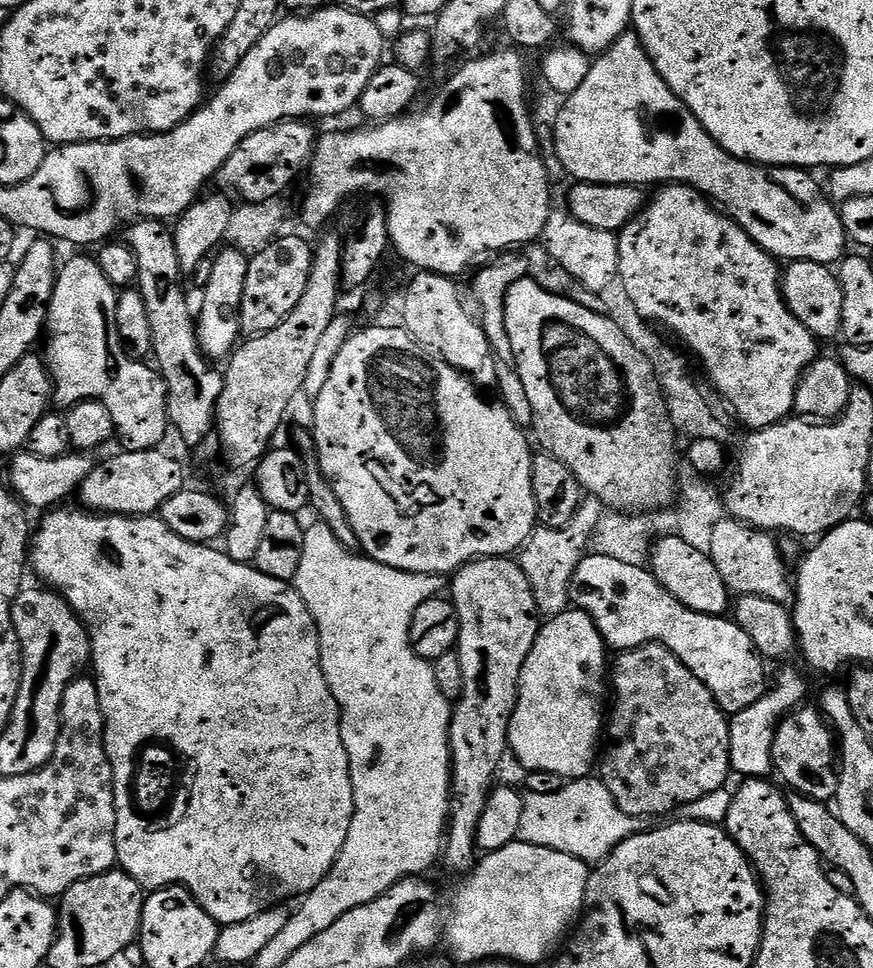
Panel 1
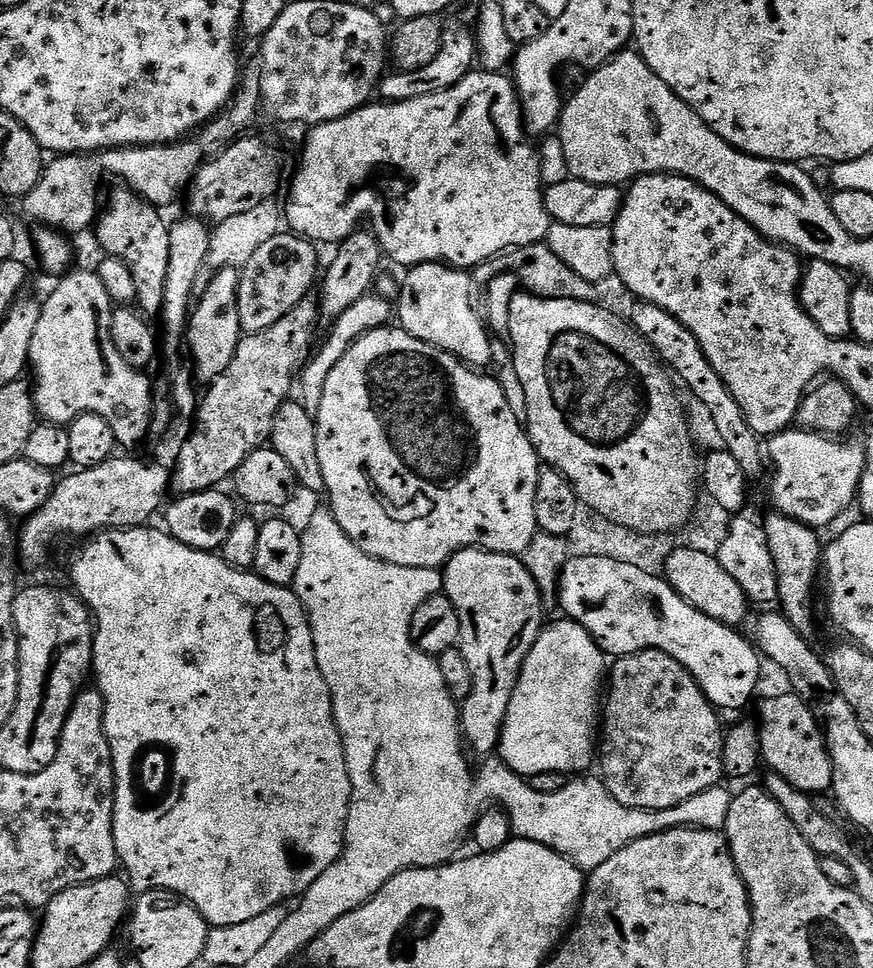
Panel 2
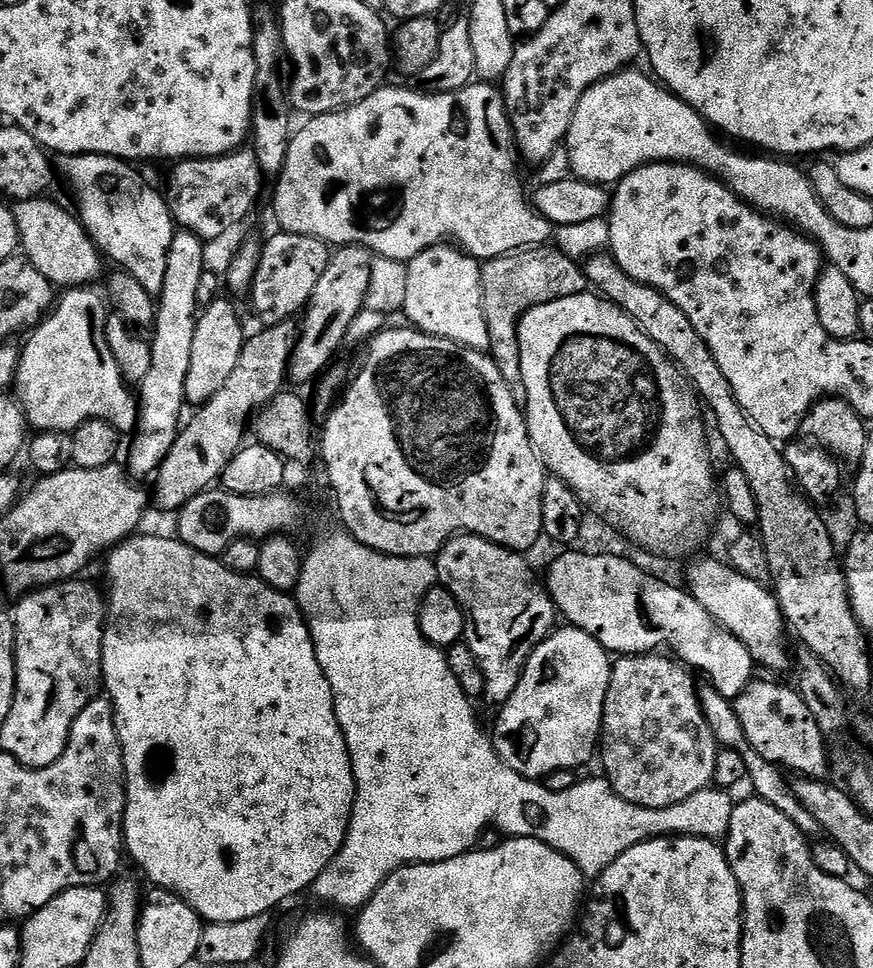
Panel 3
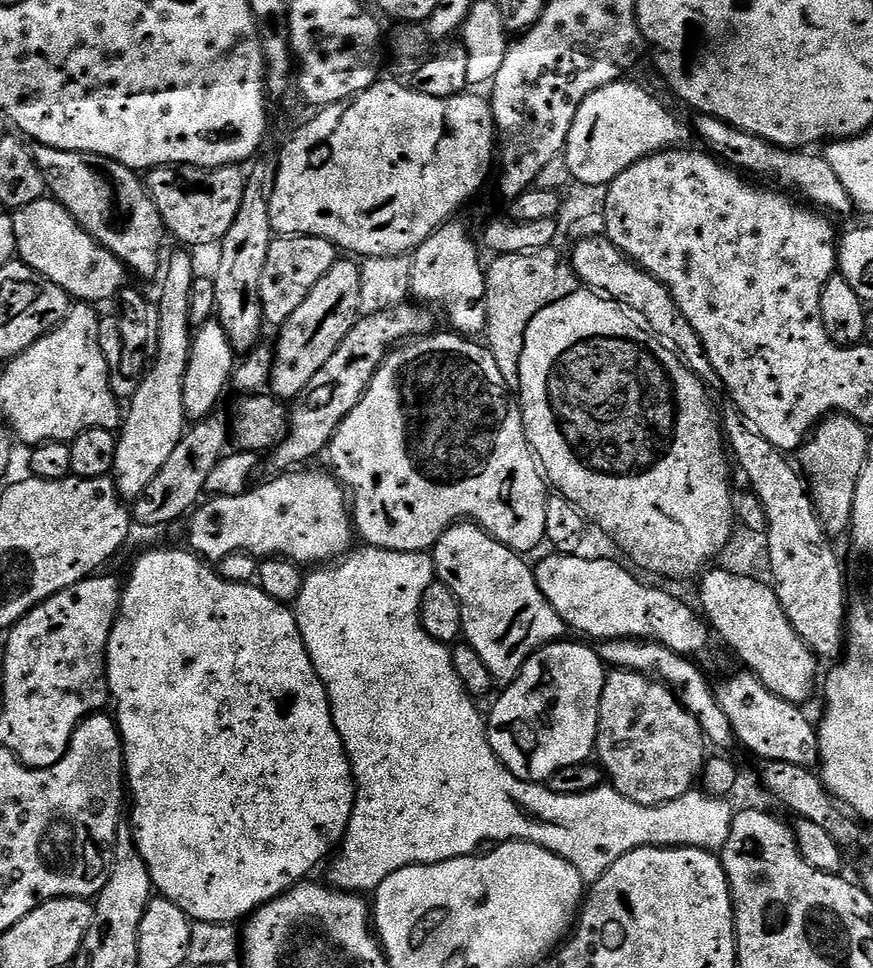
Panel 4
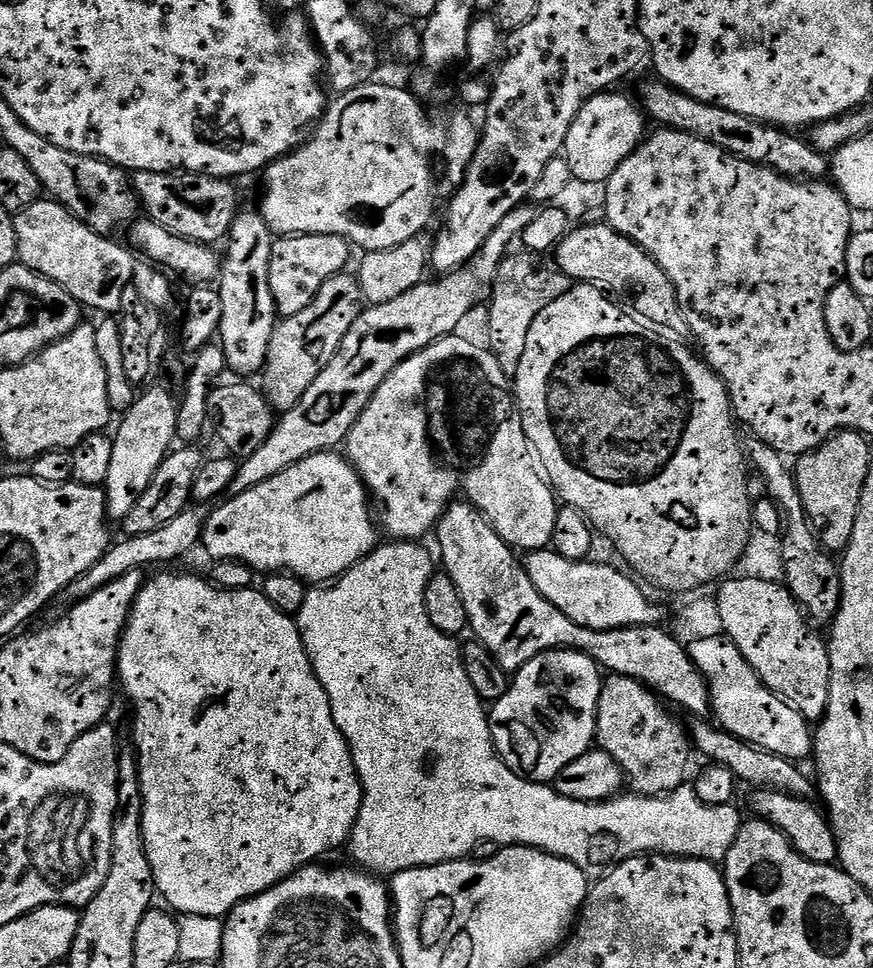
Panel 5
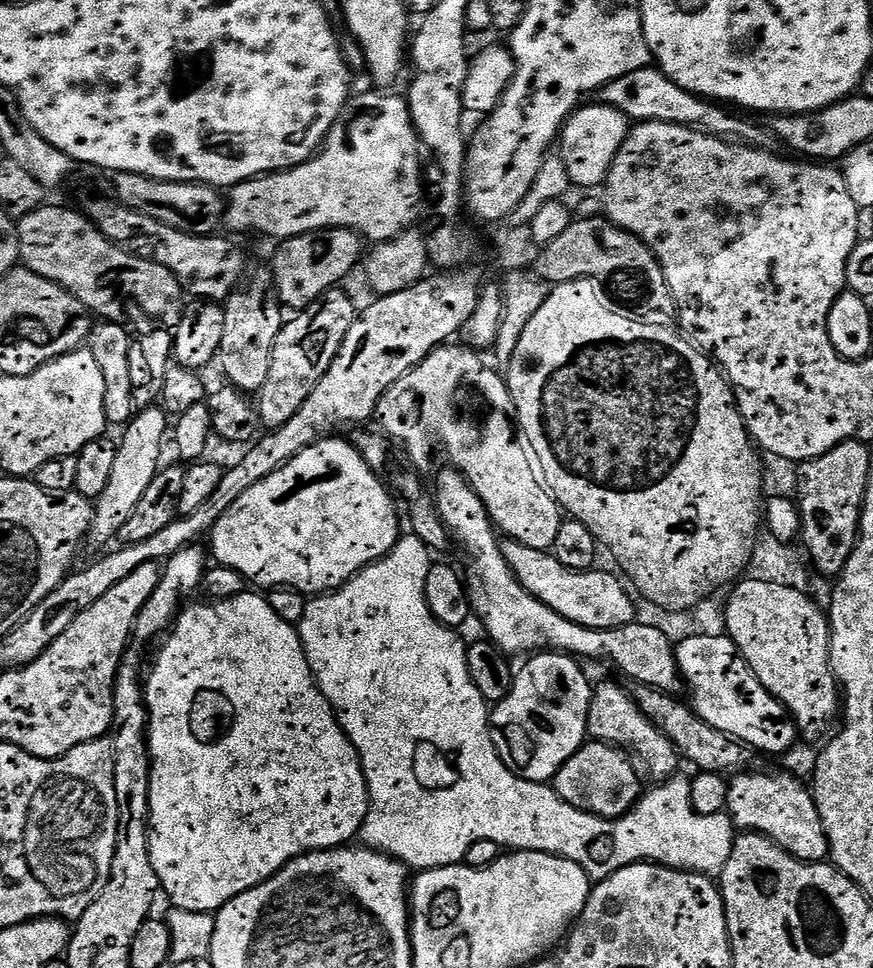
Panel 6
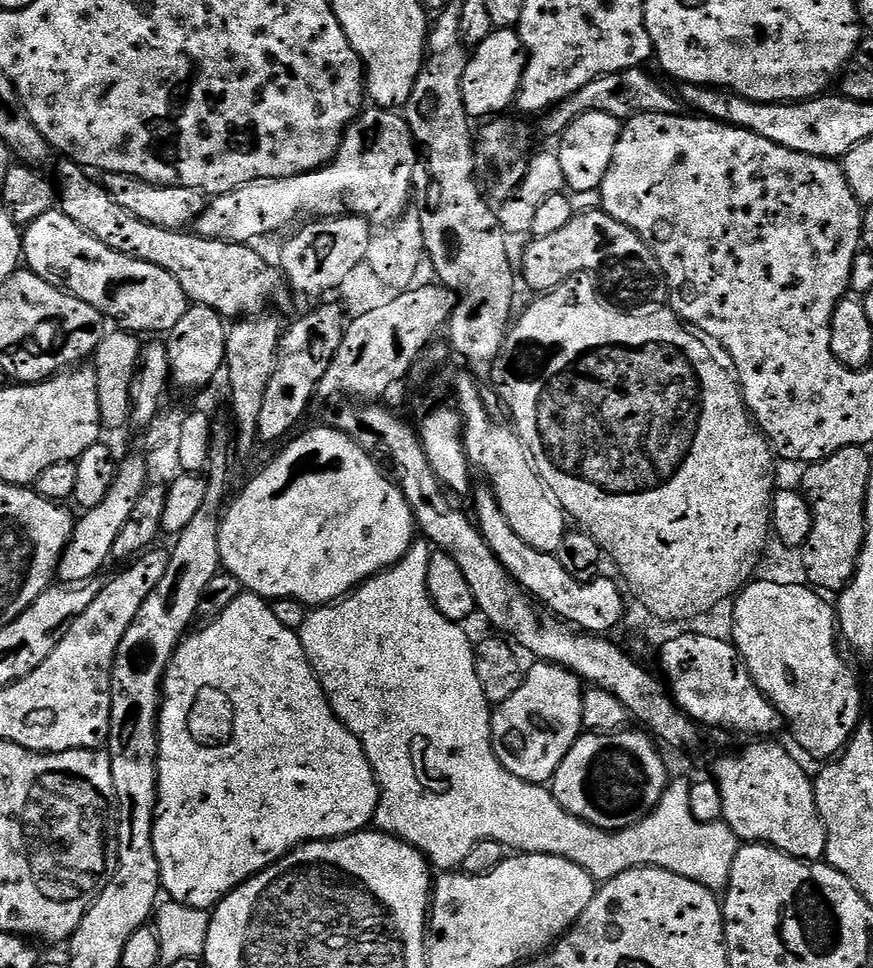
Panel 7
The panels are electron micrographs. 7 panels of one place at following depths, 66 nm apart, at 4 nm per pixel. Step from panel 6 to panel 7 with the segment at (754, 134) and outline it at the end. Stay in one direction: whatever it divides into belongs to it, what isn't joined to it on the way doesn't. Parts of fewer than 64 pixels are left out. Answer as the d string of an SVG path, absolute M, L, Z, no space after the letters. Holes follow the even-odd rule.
M641 66L622 70L621 72L611 72L605 76L594 78L582 90L570 94L561 104L557 104L543 117L544 128L548 132L563 133L582 114L597 112L598 114L610 114L615 120L621 122L629 120L632 116L646 114L647 112L657 112L658 114L677 115L681 111L682 101L675 91L671 92L662 81L656 76L648 73L647 67Z

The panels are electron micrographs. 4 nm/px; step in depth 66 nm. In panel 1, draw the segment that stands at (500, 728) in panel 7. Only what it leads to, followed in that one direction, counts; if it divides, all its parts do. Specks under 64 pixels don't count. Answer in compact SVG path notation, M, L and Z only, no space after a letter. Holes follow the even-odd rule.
M582 611L563 612L551 617L541 627L522 666L516 709L508 727L511 755L516 755L525 764L525 769L558 774L568 782L593 775L598 764L598 749L602 744L602 729L606 724L604 692L606 696L606 673L610 668L610 656L608 660L607 654L609 655L602 634L598 634L596 624Z

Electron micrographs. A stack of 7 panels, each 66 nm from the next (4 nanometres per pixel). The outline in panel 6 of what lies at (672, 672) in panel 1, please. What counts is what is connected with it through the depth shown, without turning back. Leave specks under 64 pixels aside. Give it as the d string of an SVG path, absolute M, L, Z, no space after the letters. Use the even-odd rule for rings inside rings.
M604 680L593 687L588 715L588 736L593 741L615 744L616 747L627 750L639 761L642 768L644 763L643 771L648 771L656 782L672 779L677 775L679 768L676 767L682 764L682 757L670 742L670 738L666 738L666 734L662 734L662 730L637 706L631 691L612 680Z

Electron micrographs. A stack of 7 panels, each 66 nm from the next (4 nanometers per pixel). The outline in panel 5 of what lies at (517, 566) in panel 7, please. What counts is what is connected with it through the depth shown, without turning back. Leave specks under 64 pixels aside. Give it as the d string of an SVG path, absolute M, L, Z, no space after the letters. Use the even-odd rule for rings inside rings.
M541 550L527 553L522 563L538 594L578 626L586 626L590 630L614 630L643 624L659 625L663 621L660 620L664 616L663 610L648 601L647 594L635 584L637 581L631 575L623 576L606 562L567 560L554 551Z

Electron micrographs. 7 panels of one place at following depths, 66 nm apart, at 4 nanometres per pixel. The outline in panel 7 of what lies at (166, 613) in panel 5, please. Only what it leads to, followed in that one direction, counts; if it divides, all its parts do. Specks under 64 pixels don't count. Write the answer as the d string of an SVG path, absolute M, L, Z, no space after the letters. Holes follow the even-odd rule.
M241 594L238 598L234 598L234 602L230 602L230 606L226 606L226 610L221 616L215 617L209 624L212 624L209 628L204 628L201 632L193 631L180 641L180 647L172 655L172 664L168 667L167 674L164 675L162 703L160 706L160 797L156 800L156 821L154 822L154 854L158 858L160 882L167 899L185 904L188 907L205 910L215 908L229 892L233 892L235 888L245 884L251 876L257 876L262 870L266 870L270 865L281 860L283 856L288 855L293 848L300 847L301 844L306 844L310 840L336 840L340 836L349 836L355 832L365 831L376 819L376 811L380 806L381 794L380 784L376 780L374 770L366 758L366 750L362 746L362 742L358 742L358 738L353 732L334 714L334 710L328 701L328 695L322 690L322 686L316 677L316 671L312 669L310 662L306 658L306 650L302 650L302 642L299 635L290 631L286 626L282 626L282 622L278 622L278 618L274 618L274 610L269 601L264 600L260 596Z

